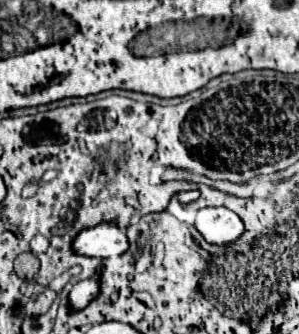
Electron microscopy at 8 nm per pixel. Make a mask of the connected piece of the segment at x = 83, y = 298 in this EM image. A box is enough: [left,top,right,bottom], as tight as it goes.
[68,279,100,311]

